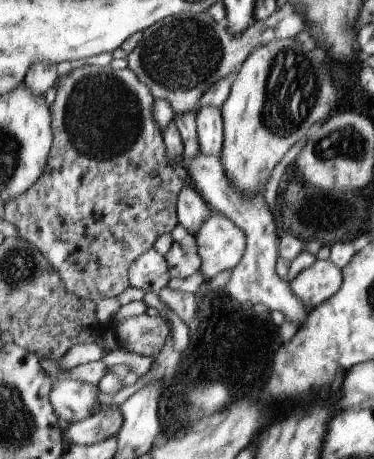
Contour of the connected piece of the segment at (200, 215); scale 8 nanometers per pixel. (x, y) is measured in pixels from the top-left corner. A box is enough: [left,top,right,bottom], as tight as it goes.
[177,183,212,236]

